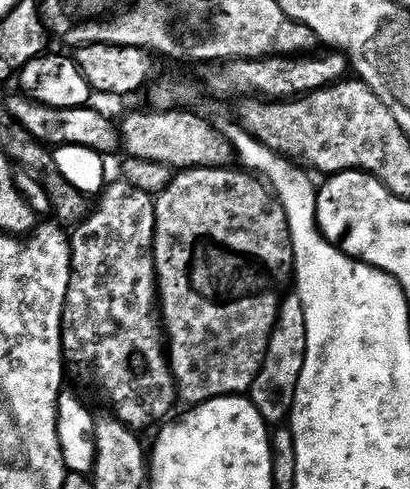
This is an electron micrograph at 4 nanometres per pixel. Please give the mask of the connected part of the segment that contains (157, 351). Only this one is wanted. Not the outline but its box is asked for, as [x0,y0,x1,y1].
[64,181,178,428]

